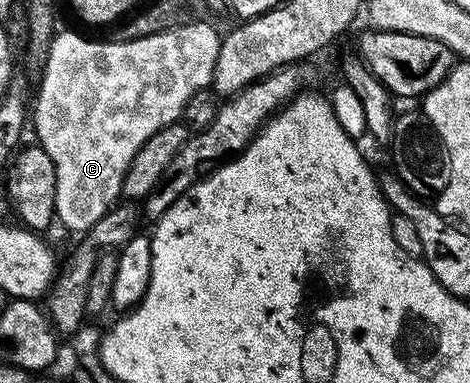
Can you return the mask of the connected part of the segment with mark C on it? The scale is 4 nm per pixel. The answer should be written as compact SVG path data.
M190 20L172 30L165 30L147 38L137 38L131 42L113 40L93 42L92 39L85 38L82 34L73 34L70 30L64 31L63 34L61 32L54 34L45 63L40 70L42 83L38 86L38 99L35 102L33 99L32 102L32 130L38 133L37 141L42 149L48 152L48 156L52 156L52 164L56 168L56 208L54 213L57 221L63 222L68 229L89 232L116 205L122 198L124 172L128 172L128 164L132 160L132 156L136 156L136 152L140 152L140 144L144 144L144 140L148 140L148 136L152 136L152 132L160 132L160 128L179 121L188 100L192 100L192 96L196 92L207 89L213 83L220 34L217 34L208 23L194 21Z

